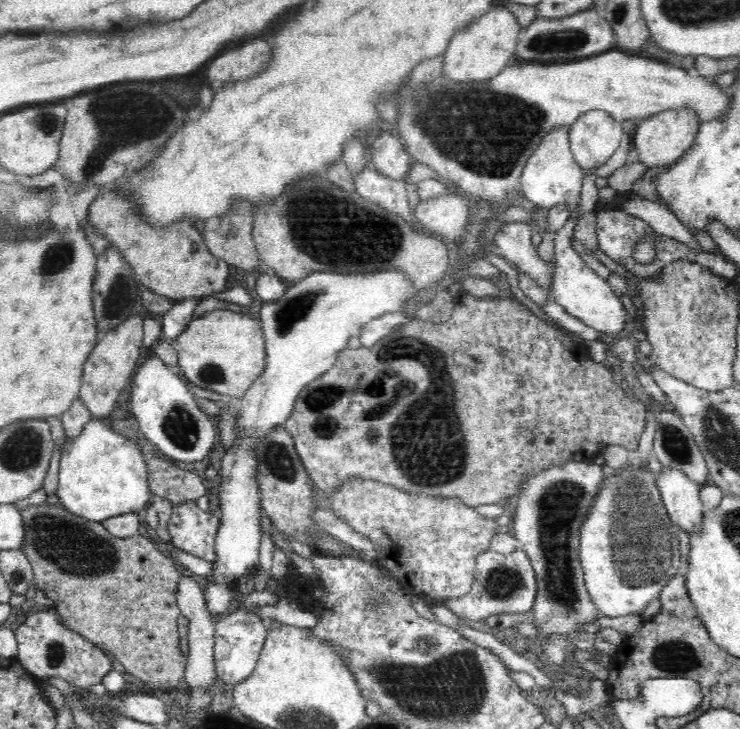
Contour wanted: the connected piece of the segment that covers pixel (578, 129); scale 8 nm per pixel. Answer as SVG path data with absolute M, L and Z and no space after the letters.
M603 110L580 114L576 122L569 125L569 145L574 160L583 169L604 164L620 146L624 134L621 123Z

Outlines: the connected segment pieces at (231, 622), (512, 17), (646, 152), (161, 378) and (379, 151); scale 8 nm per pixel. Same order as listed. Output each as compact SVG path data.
M235 607L225 618L215 622L213 657L219 682L234 685L246 680L254 672L268 631L262 623L262 618L252 613L252 609Z
M502 1L480 18L469 23L464 30L453 34L444 54L444 68L440 74L456 81L485 81L496 76L514 60L516 42L524 28L513 11L503 6Z
M693 107L668 109L645 119L637 121L637 130L631 140L631 150L638 153L638 162L648 167L672 165L684 156L695 144L703 120L698 117L698 111Z
M150 358L135 370L135 375L131 377L130 385L130 406L132 416L139 422L142 434L158 447L166 456L180 462L181 465L190 467L192 462L200 462L208 456L208 452L216 444L216 422L211 415L206 414L196 403L196 397L188 389L183 379L183 373L171 366L167 366L160 358Z
M382 131L372 143L370 166L394 180L404 179L412 164L411 156L404 150L400 137Z

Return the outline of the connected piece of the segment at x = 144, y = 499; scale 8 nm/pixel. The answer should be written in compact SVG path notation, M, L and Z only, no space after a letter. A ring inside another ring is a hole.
M92 419L82 432L66 442L60 458L58 492L62 508L89 521L102 522L126 513L140 512L151 503L147 464L138 443L116 433L107 421Z

